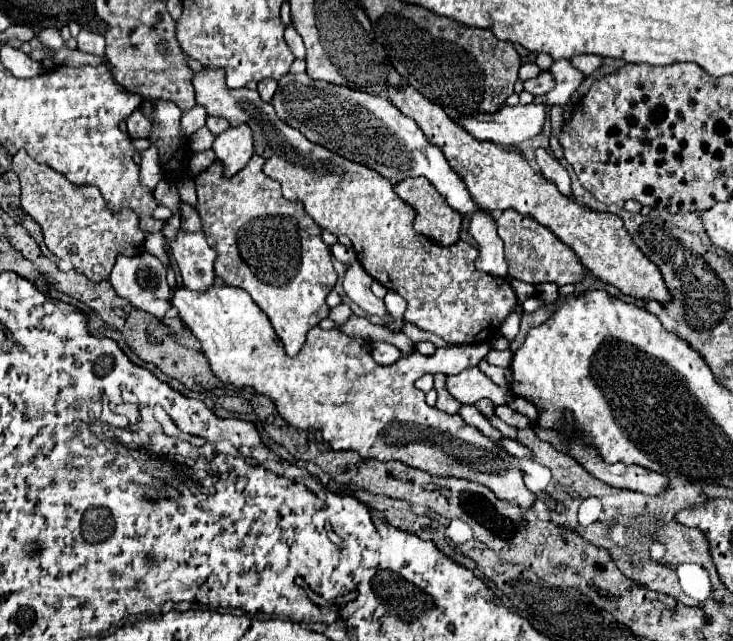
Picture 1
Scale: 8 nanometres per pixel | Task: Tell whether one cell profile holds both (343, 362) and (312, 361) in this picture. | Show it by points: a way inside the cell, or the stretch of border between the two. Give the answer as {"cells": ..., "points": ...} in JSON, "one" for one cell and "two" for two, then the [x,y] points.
{"cells":"one","points":[[326,366]]}

